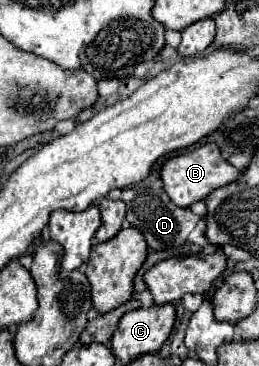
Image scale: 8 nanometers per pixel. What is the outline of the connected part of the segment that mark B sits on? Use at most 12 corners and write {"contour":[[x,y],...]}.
{"contour":[[216,143],[172,157],[162,167],[178,207],[236,181]]}

